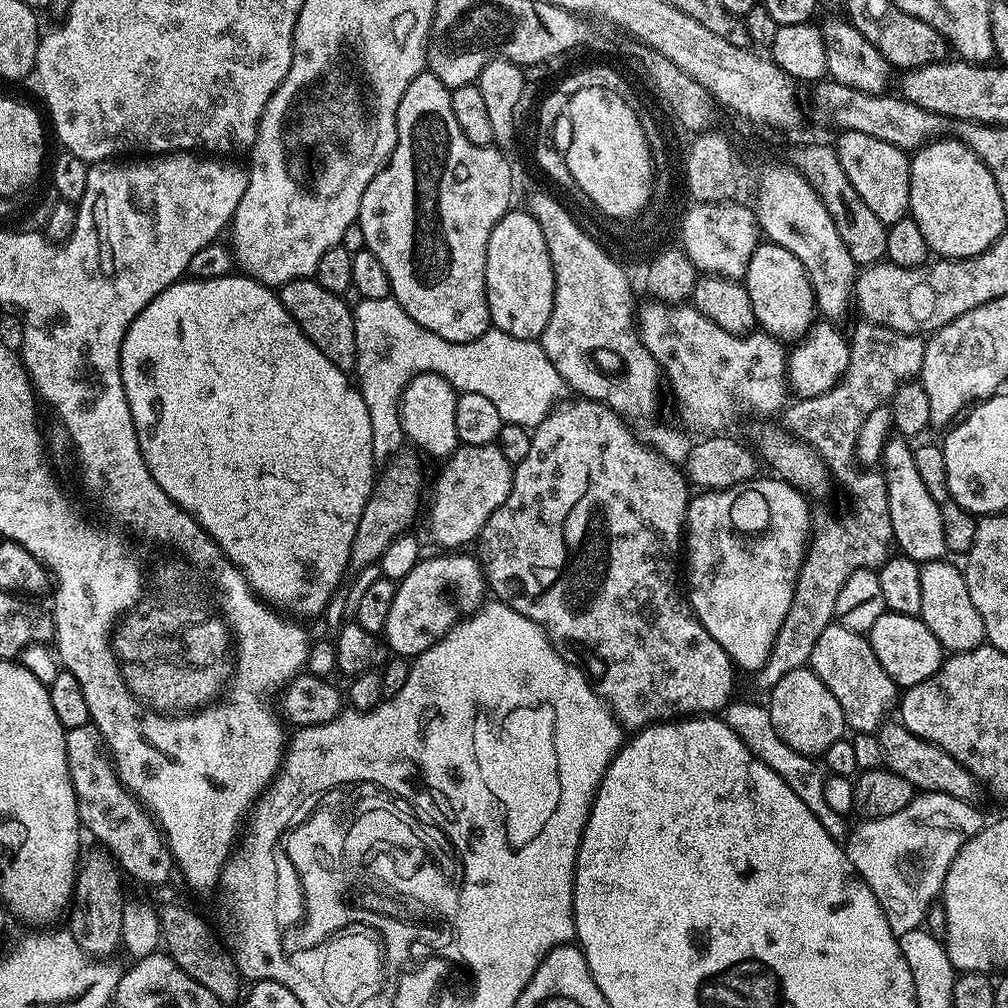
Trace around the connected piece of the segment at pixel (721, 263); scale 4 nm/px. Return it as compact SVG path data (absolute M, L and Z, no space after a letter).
M735 199L718 200L685 207L678 240L690 262L694 262L697 273L743 281L750 258L754 258L754 250L762 243L762 233L756 223L755 211L749 205L747 208L736 203Z

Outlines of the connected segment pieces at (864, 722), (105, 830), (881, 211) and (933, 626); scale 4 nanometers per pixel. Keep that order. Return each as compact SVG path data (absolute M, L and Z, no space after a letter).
M835 622L828 624L826 630L818 634L808 664L813 674L826 682L826 690L838 698L845 725L853 733L875 733L891 717L888 716L891 712L893 715L898 704L898 686L890 674L882 670L882 662L878 662L867 635L846 630L846 626Z
M91 723L86 726L78 726L65 731L66 738L66 762L70 772L70 782L76 795L76 809L81 825L92 836L100 836L100 840L109 848L111 859L125 873L132 872L132 876L140 884L164 884L174 876L174 861L172 853L164 842L163 835L151 815L142 807L139 800L120 783L119 776L110 759L109 753L104 747L104 740L100 731Z
M840 132L834 141L838 154L838 162L842 162L842 170L846 170L846 178L858 190L862 202L878 214L878 218L885 224L898 222L909 215L910 202L910 156L907 151L898 146L890 146L890 142L882 142L882 138L870 138L870 134L857 132Z
M948 560L925 561L920 567L922 610L920 618L939 640L945 651L969 652L987 641L982 616L970 599L970 592L961 569Z

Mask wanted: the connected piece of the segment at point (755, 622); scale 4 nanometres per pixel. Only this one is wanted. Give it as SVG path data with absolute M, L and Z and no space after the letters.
M753 478L744 484L735 484L729 488L719 490L704 490L693 495L688 501L688 513L684 515L684 535L682 537L683 547L688 552L688 592L686 588L686 599L693 614L702 622L702 626L726 650L726 654L731 658L733 665L737 669L745 668L746 671L757 673L761 666L767 662L772 653L772 646L776 641L778 630L790 610L790 602L793 598L794 586L796 585L796 575L800 572L800 563L804 560L806 545L810 539L810 523L808 524L808 504L803 500L800 489L788 484L785 480L771 478L772 480L760 480Z

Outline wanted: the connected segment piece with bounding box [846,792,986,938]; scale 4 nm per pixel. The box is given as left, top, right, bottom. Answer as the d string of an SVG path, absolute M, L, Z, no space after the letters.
M925 792L918 794L906 806L906 810L898 810L898 814L890 814L886 818L859 821L860 825L849 831L846 841L848 860L852 871L859 879L870 886L874 898L878 898L878 906L882 906L882 914L886 914L886 922L890 922L890 930L899 938L910 930L921 927L927 921L928 911L937 903L943 893L946 874L954 862L954 858L962 846L980 833L986 823L986 817L976 809L975 803L950 798L950 794Z

